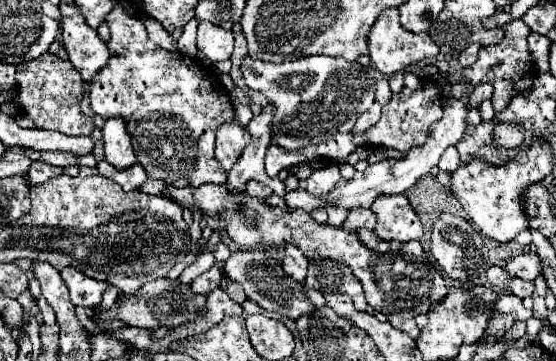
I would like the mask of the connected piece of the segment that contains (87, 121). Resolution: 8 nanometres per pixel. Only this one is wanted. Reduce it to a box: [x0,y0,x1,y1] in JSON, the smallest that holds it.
[16,53,94,135]

